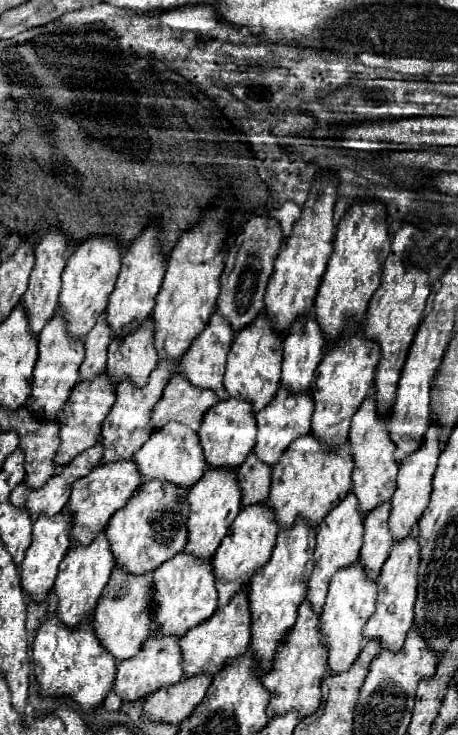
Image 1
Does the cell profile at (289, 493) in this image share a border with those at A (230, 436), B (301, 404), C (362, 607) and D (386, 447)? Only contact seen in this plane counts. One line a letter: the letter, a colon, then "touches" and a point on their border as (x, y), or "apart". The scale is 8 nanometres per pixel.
A: apart
B: touches (288, 447)
C: apart
D: touches (352, 465)

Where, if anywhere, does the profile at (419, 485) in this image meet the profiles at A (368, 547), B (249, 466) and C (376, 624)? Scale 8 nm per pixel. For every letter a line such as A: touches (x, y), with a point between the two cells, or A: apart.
A: touches (388, 525)
B: apart
C: touches (404, 537)

